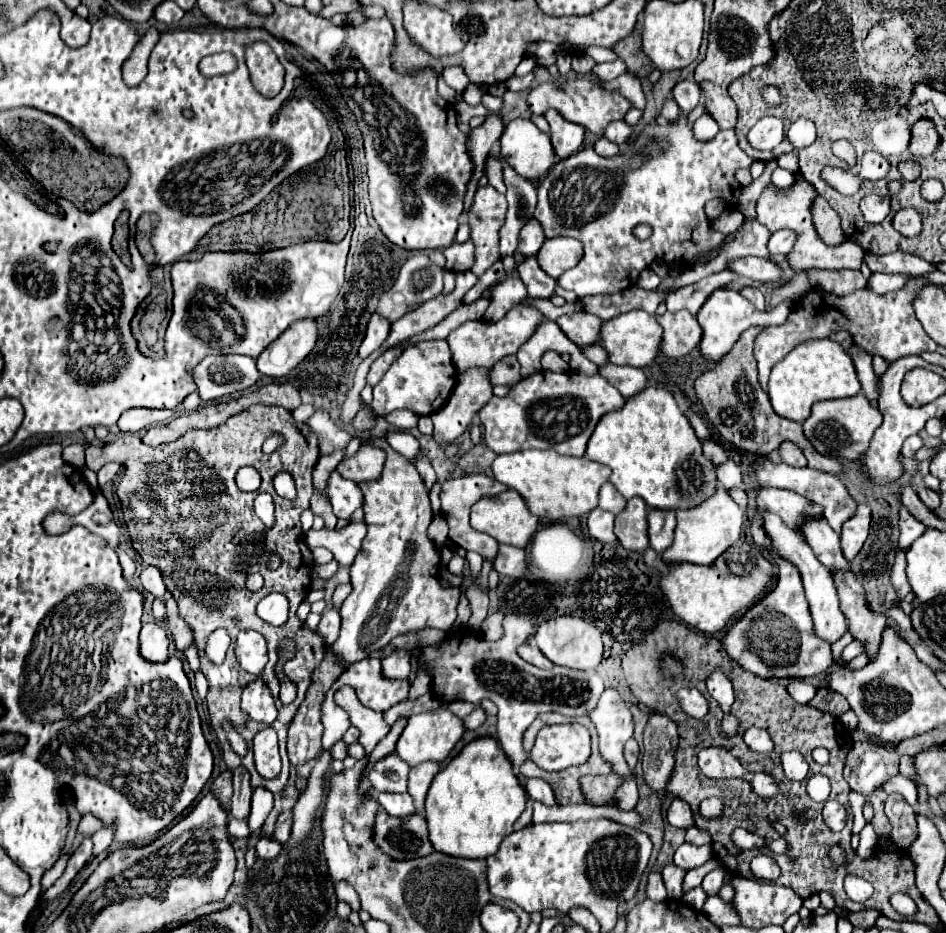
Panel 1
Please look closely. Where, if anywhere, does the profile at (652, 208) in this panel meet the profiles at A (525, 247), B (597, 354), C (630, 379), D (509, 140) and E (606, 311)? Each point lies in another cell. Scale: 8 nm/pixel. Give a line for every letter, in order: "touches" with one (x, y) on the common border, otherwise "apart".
A: touches (540, 225)
B: apart
C: apart
D: touches (547, 172)
E: touches (606, 293)

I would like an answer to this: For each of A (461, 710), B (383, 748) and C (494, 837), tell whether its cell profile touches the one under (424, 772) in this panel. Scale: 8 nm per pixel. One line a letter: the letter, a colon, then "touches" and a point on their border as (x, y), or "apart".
A: apart
B: apart
C: touches (427, 791)

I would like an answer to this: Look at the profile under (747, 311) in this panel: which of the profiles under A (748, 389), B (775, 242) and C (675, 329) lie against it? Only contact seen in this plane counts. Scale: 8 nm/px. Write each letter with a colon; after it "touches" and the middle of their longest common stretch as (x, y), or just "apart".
A: touches (737, 341)
B: apart
C: touches (701, 331)

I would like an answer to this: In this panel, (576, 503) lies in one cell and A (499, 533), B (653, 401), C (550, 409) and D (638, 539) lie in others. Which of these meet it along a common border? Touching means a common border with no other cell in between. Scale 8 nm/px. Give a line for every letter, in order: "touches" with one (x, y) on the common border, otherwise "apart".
A: touches (525, 503)
B: touches (601, 464)
C: touches (536, 448)
D: apart

